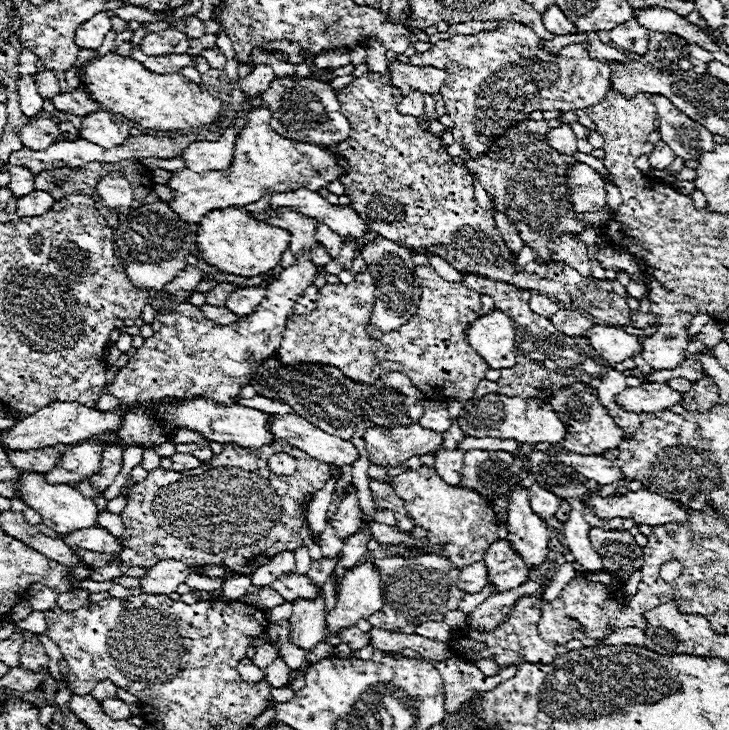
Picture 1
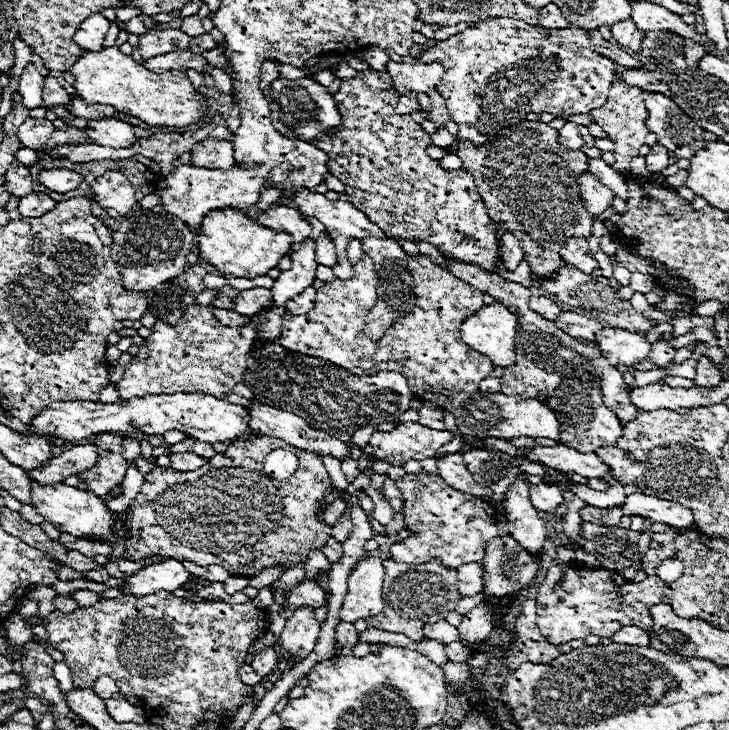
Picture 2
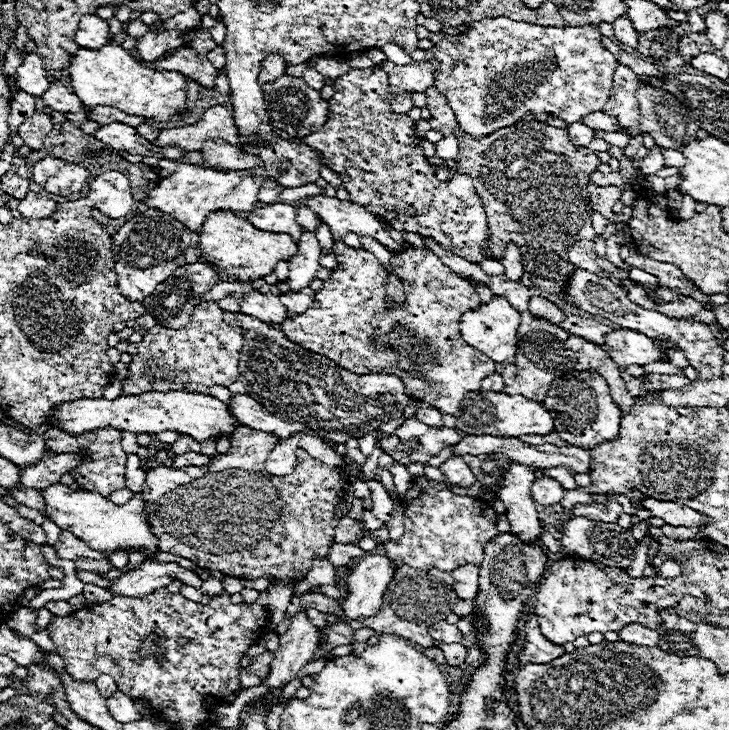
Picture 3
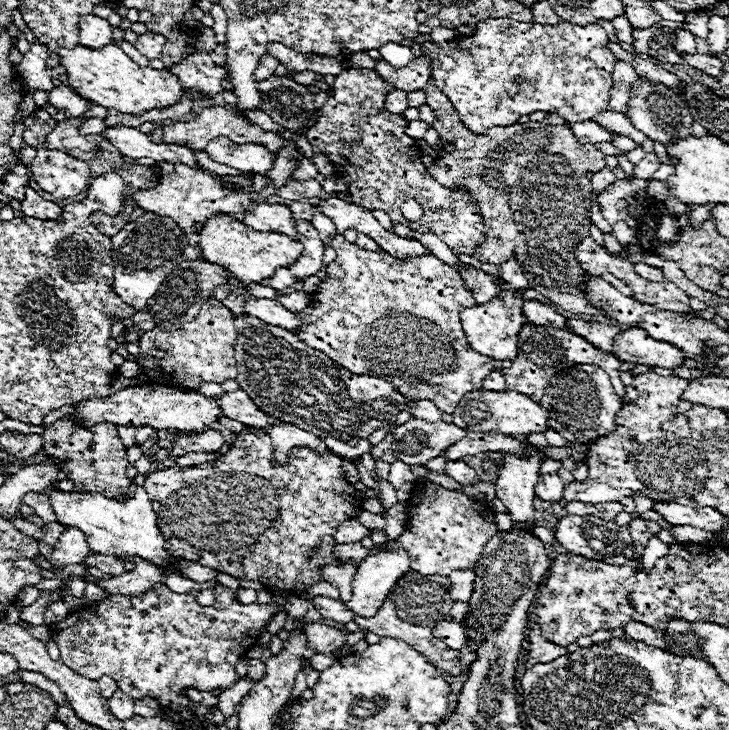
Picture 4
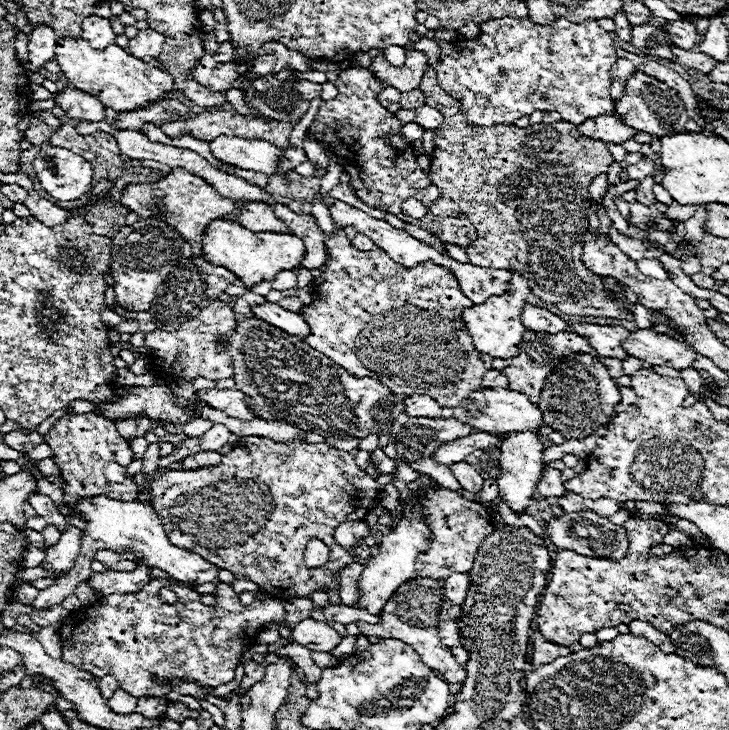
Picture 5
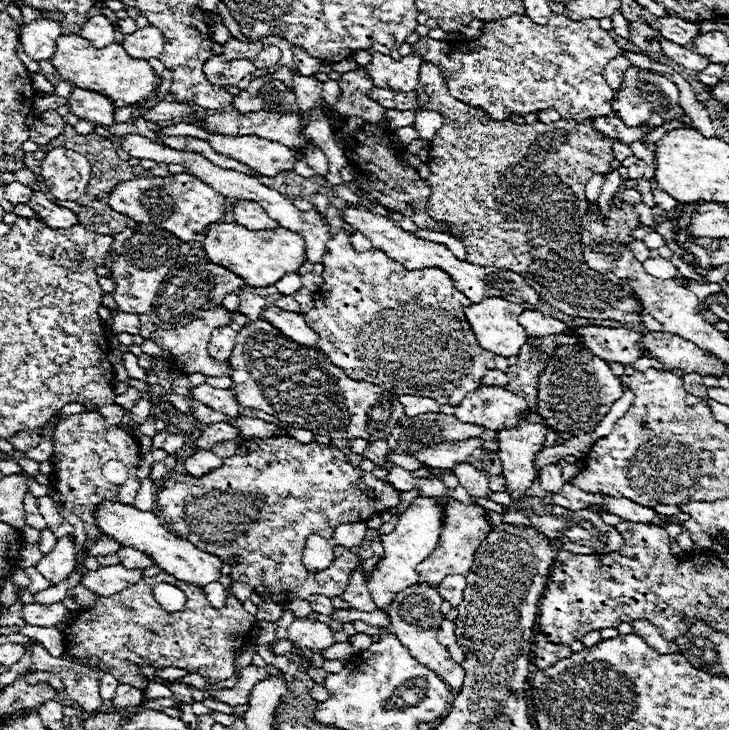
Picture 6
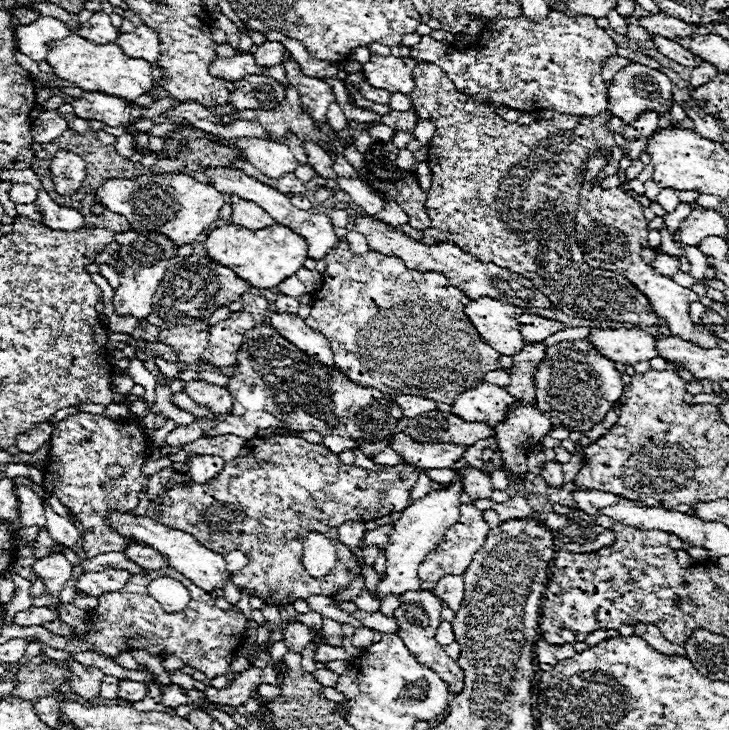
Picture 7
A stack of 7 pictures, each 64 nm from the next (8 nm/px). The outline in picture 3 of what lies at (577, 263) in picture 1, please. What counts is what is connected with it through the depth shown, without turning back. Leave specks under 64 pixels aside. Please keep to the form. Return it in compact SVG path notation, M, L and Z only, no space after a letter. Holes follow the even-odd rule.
M578 240L570 250L568 250L568 260L582 268L582 270L588 270L592 274L600 272L600 270L608 270L612 272L616 278L626 278L626 270L630 270L626 264L624 264L624 270L618 270L612 262L608 260L602 260L594 254L594 242L592 240Z

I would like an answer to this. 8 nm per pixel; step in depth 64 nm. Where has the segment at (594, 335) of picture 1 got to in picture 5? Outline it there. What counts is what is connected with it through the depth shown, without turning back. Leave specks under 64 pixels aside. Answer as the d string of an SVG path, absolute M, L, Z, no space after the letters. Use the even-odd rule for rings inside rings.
M634 330L630 332L630 338L622 342L628 356L634 356L646 364L654 366L668 366L674 370L690 368L690 364L696 358L696 352L668 336L656 334L652 330Z

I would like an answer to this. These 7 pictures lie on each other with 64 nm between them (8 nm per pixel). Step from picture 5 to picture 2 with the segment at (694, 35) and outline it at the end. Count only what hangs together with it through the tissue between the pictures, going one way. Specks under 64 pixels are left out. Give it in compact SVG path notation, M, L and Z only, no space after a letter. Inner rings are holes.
M686 40L686 42L684 42L684 58L686 58L688 68L698 70L698 60L704 58L704 54L706 54L706 50L704 50L700 44L696 44L696 42L692 42L692 40Z

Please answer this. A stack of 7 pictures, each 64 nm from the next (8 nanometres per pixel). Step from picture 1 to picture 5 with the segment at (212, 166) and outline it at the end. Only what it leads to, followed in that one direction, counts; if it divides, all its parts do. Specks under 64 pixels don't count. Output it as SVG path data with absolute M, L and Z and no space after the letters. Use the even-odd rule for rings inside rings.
M218 136L210 142L210 152L220 162L240 166L244 170L256 170L274 174L276 164L282 158L282 150L264 140L244 140L232 136Z

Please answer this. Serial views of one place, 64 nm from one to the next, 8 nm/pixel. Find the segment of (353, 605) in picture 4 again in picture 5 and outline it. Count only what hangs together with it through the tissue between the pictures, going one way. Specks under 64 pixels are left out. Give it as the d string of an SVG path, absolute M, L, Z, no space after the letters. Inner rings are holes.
M412 502L412 504L406 506L406 512L404 512L404 518L400 520L400 524L390 534L380 538L380 552L378 552L378 556L370 558L364 564L364 570L360 574L360 580L358 580L358 594L360 594L360 598L354 604L356 608L360 608L360 610L364 608L370 614L380 614L384 604L398 590L398 586L408 582L408 580L412 580L412 578L416 578L416 570L414 570L416 554L420 550L428 550L428 536L430 536L428 526L420 518L422 518L420 504Z

